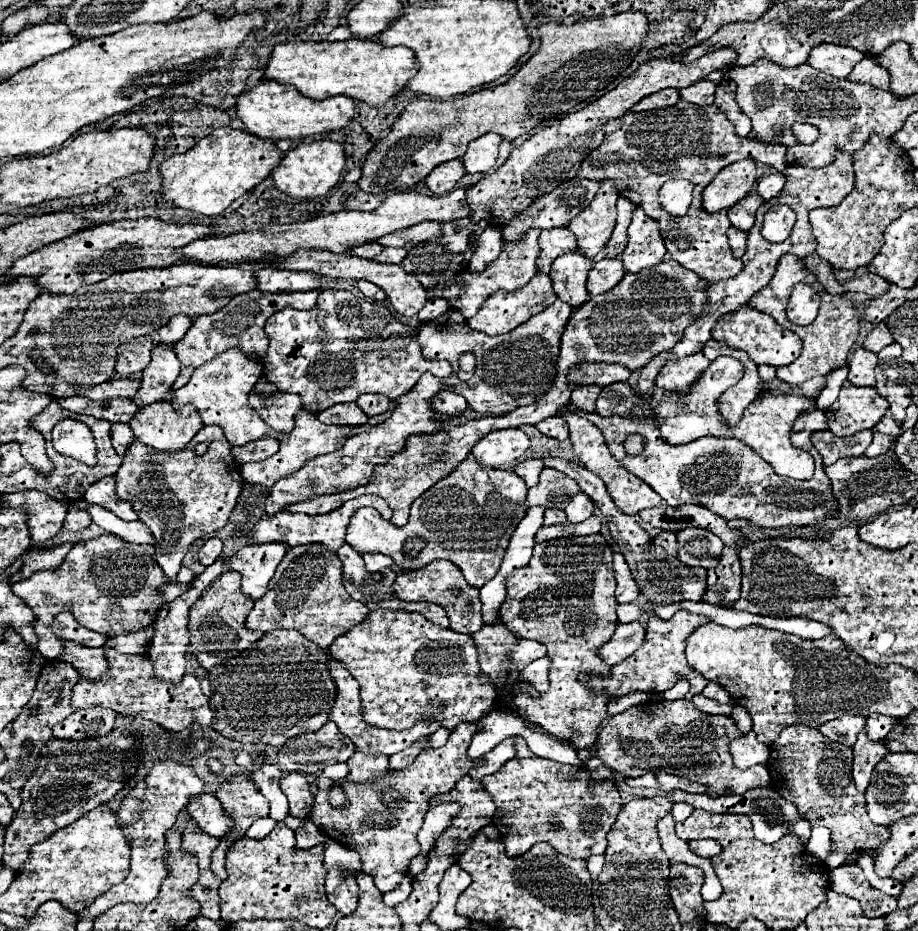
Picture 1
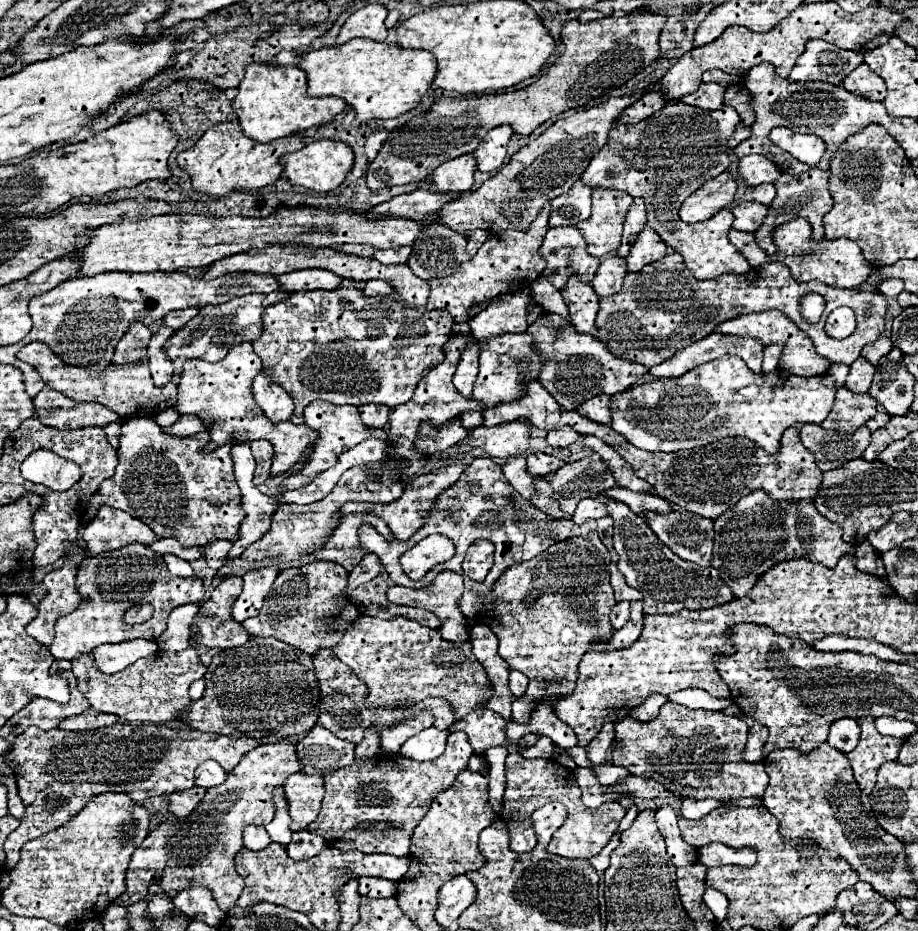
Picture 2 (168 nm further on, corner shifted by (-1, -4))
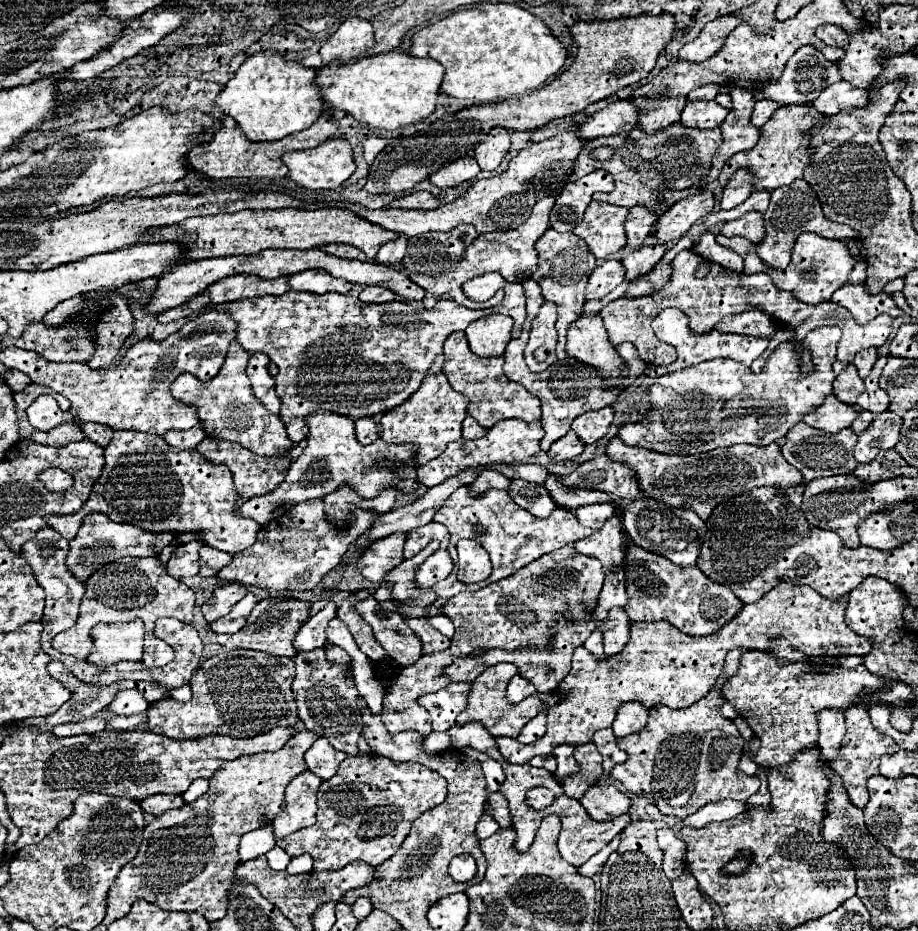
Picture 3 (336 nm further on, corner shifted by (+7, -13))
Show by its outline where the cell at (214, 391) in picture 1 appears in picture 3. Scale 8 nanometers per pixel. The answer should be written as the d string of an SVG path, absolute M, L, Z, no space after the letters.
M234 341L228 349L226 361L216 377L212 377L210 381L202 381L190 373L180 373L174 379L174 383L170 385L170 393L176 401L196 407L200 425L210 439L234 441L234 443L240 443L242 447L250 449L252 453L266 455L266 457L284 455L284 453L292 451L296 443L290 441L280 417L268 413L260 405L260 401L256 401L246 373L248 359L250 359L250 355L244 353L244 349L240 349L240 345L236 345L236 341Z

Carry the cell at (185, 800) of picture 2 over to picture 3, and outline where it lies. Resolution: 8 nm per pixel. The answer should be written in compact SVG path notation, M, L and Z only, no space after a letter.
M152 795L152 797L146 797L144 801L140 801L140 807L154 817L160 817L162 813L166 813L170 809L178 809L182 805L184 805L184 799L180 795Z

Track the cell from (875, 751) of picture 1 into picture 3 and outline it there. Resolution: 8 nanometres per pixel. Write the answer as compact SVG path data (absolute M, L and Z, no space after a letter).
M852 705L852 709L848 709L848 713L844 713L844 715L846 715L846 735L844 735L844 741L842 741L842 749L832 759L832 763L828 763L828 765L842 777L844 787L846 787L852 803L856 803L862 809L868 803L868 791L866 791L868 777L878 775L880 759L884 755L894 755L900 749L890 737L886 737L882 733L876 733L876 729L870 723L868 711L862 705Z

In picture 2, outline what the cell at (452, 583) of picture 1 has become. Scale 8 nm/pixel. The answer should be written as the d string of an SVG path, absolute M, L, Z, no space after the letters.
M446 570L446 572L440 572L436 582L430 588L426 588L426 590L412 590L412 588L402 588L402 586L390 586L386 596L394 604L430 610L442 622L440 624L440 634L442 634L444 640L448 640L448 642L466 642L470 636L466 632L466 626L464 626L464 614L458 608L458 600L462 596L462 590L464 590L462 578L456 576L456 572Z

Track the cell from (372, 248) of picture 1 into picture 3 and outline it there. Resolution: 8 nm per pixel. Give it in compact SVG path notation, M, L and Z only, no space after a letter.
M326 245L324 251L328 255L336 255L336 257L342 257L342 259L362 259L362 261L366 259L366 255L352 245Z

